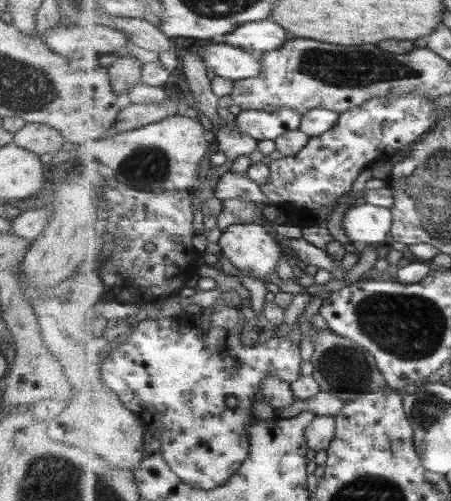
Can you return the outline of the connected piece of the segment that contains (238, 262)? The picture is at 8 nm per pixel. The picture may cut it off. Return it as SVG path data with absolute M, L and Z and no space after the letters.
M256 223L234 224L222 232L218 244L221 254L249 277L264 282L264 277L276 271L282 250L278 237L270 236Z

